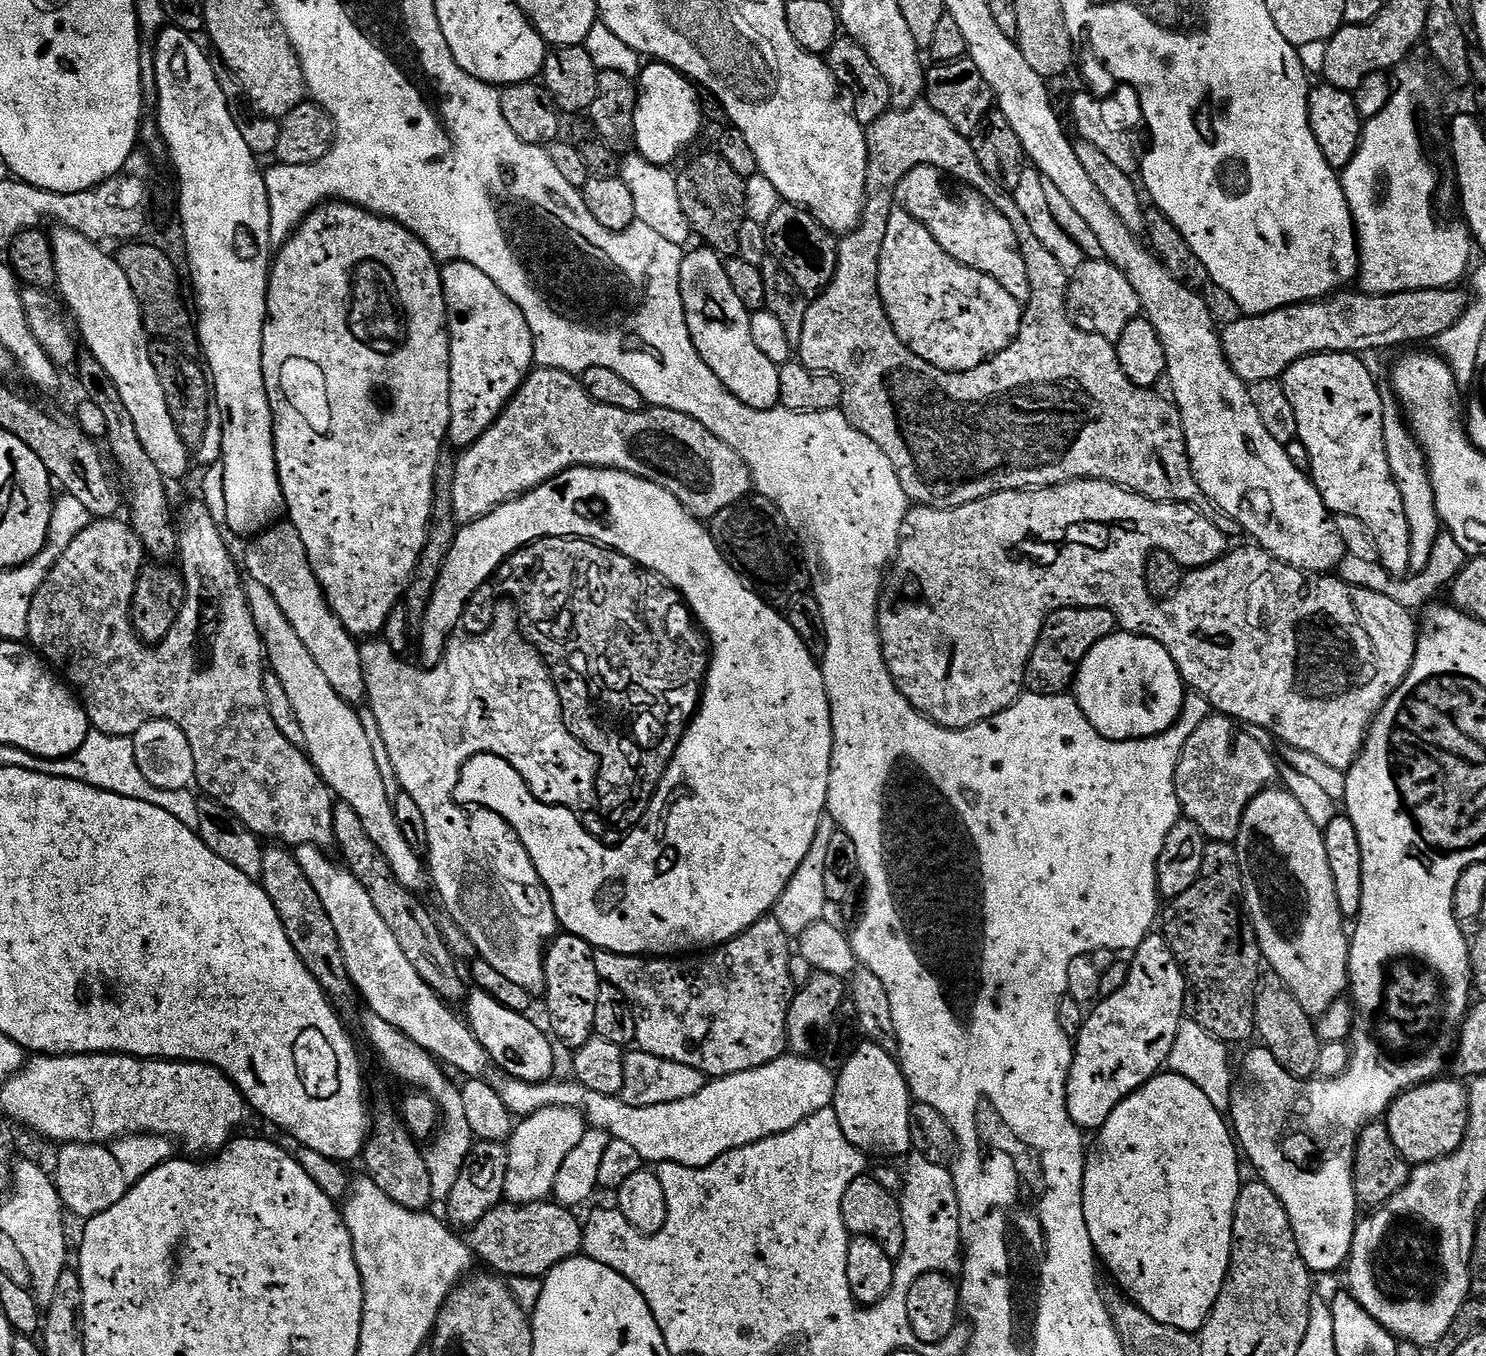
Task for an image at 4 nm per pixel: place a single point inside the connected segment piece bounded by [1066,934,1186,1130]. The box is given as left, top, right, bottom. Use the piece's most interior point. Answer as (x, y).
(1126, 1040)

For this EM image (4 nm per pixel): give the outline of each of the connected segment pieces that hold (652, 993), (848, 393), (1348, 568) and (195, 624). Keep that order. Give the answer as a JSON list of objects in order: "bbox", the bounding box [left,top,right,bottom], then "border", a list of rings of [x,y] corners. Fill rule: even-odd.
[{"bbox":[596,918,794,1078],"border":[[[765,918],[754,922],[754,926],[747,928],[741,936],[736,936],[722,945],[713,947],[703,954],[693,955],[691,958],[649,958],[600,950],[596,952],[596,969],[603,983],[614,986],[627,998],[636,1019],[635,1043],[638,1045],[639,1051],[649,1052],[658,1058],[666,1058],[670,1062],[682,1062],[682,1066],[694,1066],[694,1070],[701,1072],[705,1078],[719,1078],[773,1064],[779,1056],[783,1056],[789,1051],[788,1006],[794,992],[790,982],[790,958],[794,955],[794,948],[793,945],[791,948],[788,942],[790,942],[790,935],[778,924],[776,919]]]},{"bbox":[798,102,1202,508],"border":[[[917,102],[909,108],[890,110],[885,116],[878,118],[878,122],[867,125],[866,131],[868,133],[868,169],[866,170],[866,198],[862,218],[856,229],[847,233],[839,241],[836,273],[830,286],[826,286],[824,291],[809,303],[806,310],[806,322],[802,325],[802,338],[798,345],[798,360],[810,370],[829,372],[840,379],[842,386],[840,402],[844,416],[858,431],[866,434],[866,438],[870,438],[870,442],[874,442],[874,446],[878,446],[878,450],[882,450],[886,458],[890,458],[890,466],[894,466],[898,474],[898,482],[902,482],[902,490],[907,494],[909,501],[913,505],[926,508],[957,508],[966,506],[978,498],[986,498],[995,492],[1055,488],[1057,484],[1066,484],[1069,480],[1103,480],[1105,484],[1116,484],[1120,488],[1127,488],[1129,492],[1137,492],[1139,496],[1145,496],[1147,500],[1165,500],[1167,504],[1192,504],[1196,502],[1196,499],[1199,501],[1202,493],[1192,473],[1182,418],[1175,403],[1171,399],[1163,400],[1162,397],[1155,396],[1157,393],[1151,388],[1134,386],[1134,382],[1126,378],[1126,370],[1122,370],[1118,362],[1115,343],[1098,334],[1083,332],[1078,326],[1072,324],[1072,320],[1068,317],[1070,274],[1062,270],[1062,266],[1058,266],[1058,261],[1050,255],[1050,250],[1046,250],[1046,246],[1042,246],[1042,242],[1038,242],[1038,238],[1030,231],[1026,217],[1022,215],[1022,210],[1018,210],[1015,195],[997,186],[988,177],[986,170],[982,170],[982,162],[978,162],[978,154],[972,149],[971,139],[958,134],[958,130],[954,130],[954,126],[950,126],[950,122],[946,122],[946,118],[942,118],[942,114],[938,114],[938,110],[934,110],[926,102]],[[919,164],[936,168],[943,172],[945,177],[953,181],[954,179],[961,180],[962,183],[969,184],[967,186],[969,189],[979,192],[990,206],[994,206],[994,210],[998,210],[998,214],[1007,218],[1010,226],[1014,226],[1014,234],[1020,243],[1020,253],[1026,262],[1028,299],[1023,305],[1024,317],[1014,342],[1009,348],[1002,350],[969,372],[940,372],[934,366],[930,366],[930,362],[922,362],[922,358],[918,358],[918,354],[910,351],[900,341],[898,334],[894,334],[894,326],[890,326],[878,290],[878,262],[882,258],[882,238],[886,238],[886,226],[890,223],[890,210],[897,203],[896,191],[904,175],[917,168]]]},{"bbox":[1338,530,1466,610],"border":[[[1446,530],[1441,531],[1440,537],[1434,542],[1434,550],[1430,550],[1430,562],[1420,572],[1413,572],[1407,578],[1409,580],[1400,580],[1404,578],[1397,578],[1393,573],[1387,572],[1384,567],[1378,562],[1366,562],[1362,558],[1354,558],[1353,556],[1345,555],[1344,560],[1341,561],[1338,569],[1340,579],[1345,580],[1350,586],[1358,586],[1366,590],[1374,590],[1378,594],[1386,594],[1386,598],[1394,598],[1400,605],[1409,610],[1423,609],[1425,606],[1431,605],[1437,599],[1436,596],[1440,591],[1445,591],[1448,585],[1451,585],[1452,579],[1455,578],[1461,570],[1463,570],[1466,563],[1466,553],[1462,550],[1462,546],[1458,546],[1458,542],[1454,542],[1454,538]]]},{"bbox":[27,498,334,850],"border":[[[196,498],[196,501],[184,512],[184,524],[182,520],[182,531],[178,536],[178,560],[184,563],[184,568],[182,567],[184,605],[174,626],[170,626],[170,634],[166,634],[166,638],[161,644],[149,646],[136,637],[136,631],[132,629],[132,619],[130,618],[134,586],[138,582],[140,571],[146,567],[146,553],[142,542],[137,538],[131,523],[124,521],[123,524],[120,518],[93,519],[92,523],[86,526],[86,530],[82,530],[82,534],[78,534],[78,538],[74,538],[74,542],[70,542],[70,546],[66,546],[66,554],[62,554],[62,558],[58,558],[54,570],[50,570],[46,582],[42,582],[38,594],[34,594],[34,598],[30,602],[27,643],[39,652],[41,657],[71,685],[86,710],[89,725],[95,731],[111,736],[131,738],[142,725],[151,720],[174,722],[174,726],[178,726],[178,730],[182,730],[182,734],[186,734],[186,742],[190,742],[190,750],[194,750],[194,770],[196,771],[194,784],[201,793],[204,791],[203,795],[207,799],[226,806],[226,810],[230,810],[230,814],[237,816],[255,836],[261,838],[273,836],[276,839],[273,841],[284,846],[291,846],[293,849],[301,848],[304,844],[313,844],[325,850],[331,849],[334,844],[334,830],[332,829],[334,826],[334,814],[332,813],[334,793],[328,783],[321,778],[319,770],[312,765],[303,747],[290,742],[290,738],[286,738],[286,734],[282,734],[282,730],[278,730],[274,718],[270,718],[270,706],[266,706],[266,690],[264,689],[264,673],[266,671],[264,637],[260,635],[258,626],[254,622],[252,608],[248,604],[248,593],[245,585],[243,583],[240,585],[240,572],[236,569],[231,554],[228,553],[228,544],[224,541],[223,535],[225,536],[225,533],[222,531],[221,525],[214,522],[203,499]]]}]

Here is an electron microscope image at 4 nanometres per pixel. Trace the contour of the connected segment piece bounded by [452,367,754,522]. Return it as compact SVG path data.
M537 367L529 372L520 389L512 395L512 399L502 410L500 417L492 423L490 430L486 430L486 434L482 434L482 438L478 438L478 442L474 442L470 448L463 449L459 456L460 461L454 464L452 474L452 497L454 498L452 512L457 521L460 522L482 518L486 514L490 514L499 504L504 504L508 500L516 500L540 484L544 484L550 478L562 474L566 469L575 467L616 468L620 472L629 472L635 476L641 476L643 480L654 482L658 486L662 486L662 490L674 494L676 501L701 522L711 521L712 517L718 515L723 508L729 508L732 504L739 504L754 488L752 471L748 469L747 462L733 448L726 446L726 442L714 438L714 434L710 434L710 430L706 430L706 426L702 426L702 422L694 422L694 418L690 418L686 414L678 414L674 410L666 410L665 408L645 406L641 412L627 412L626 410L614 410L614 406L602 406L602 402L594 402L590 398L590 394L586 394L583 383L573 373L554 370L553 368Z

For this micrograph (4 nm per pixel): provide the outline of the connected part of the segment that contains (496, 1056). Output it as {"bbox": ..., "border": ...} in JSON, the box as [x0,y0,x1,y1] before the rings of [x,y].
{"bbox":[466,990,556,1084],"border":[[[479,990],[467,993],[467,1004],[466,1023],[478,1038],[478,1042],[482,1042],[482,1046],[488,1051],[488,1059],[495,1067],[507,1076],[513,1076],[531,1084],[542,1084],[553,1079],[556,1052],[552,1049],[553,1041],[545,1029],[544,1033],[534,1021],[528,1020],[532,1018],[525,1013],[506,1010],[506,1006],[494,1002],[490,994]]]}

